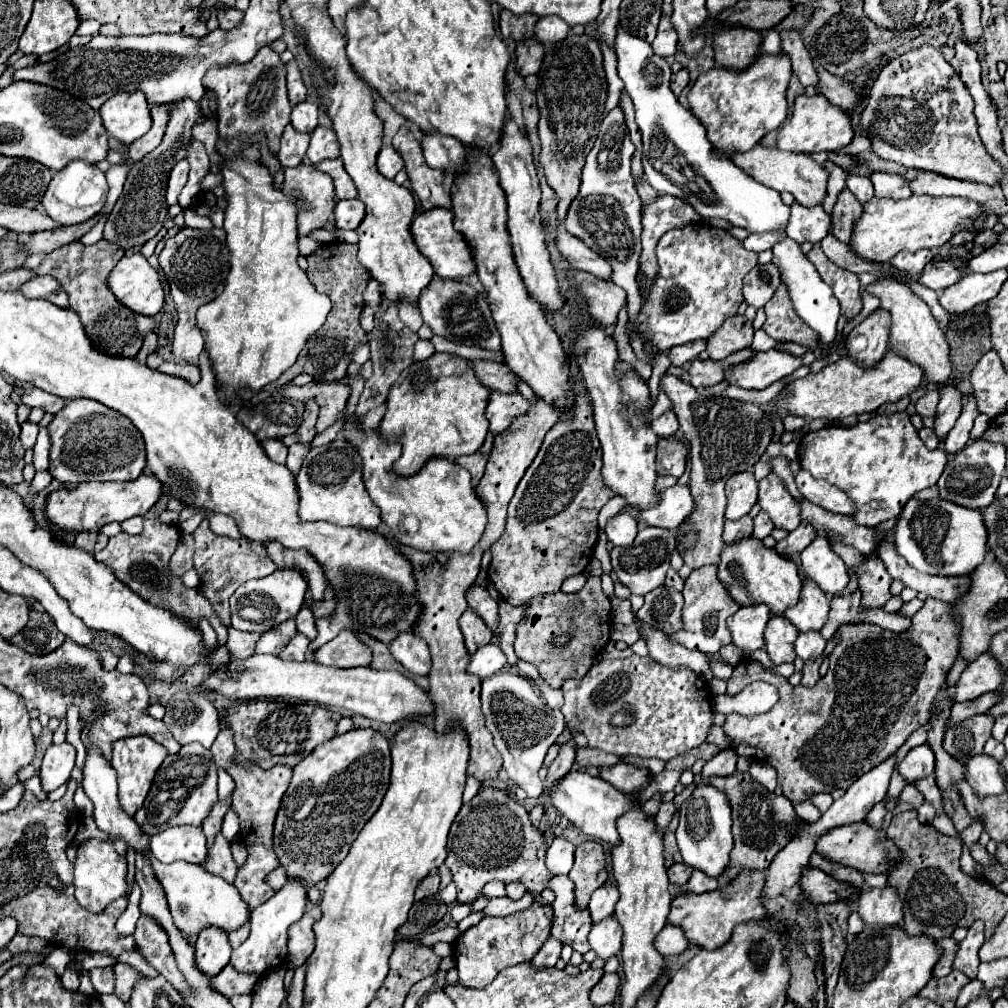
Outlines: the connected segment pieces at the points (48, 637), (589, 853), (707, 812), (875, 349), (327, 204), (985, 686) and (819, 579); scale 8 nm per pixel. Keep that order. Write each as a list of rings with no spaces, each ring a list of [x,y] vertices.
[[[32,609],[28,625],[18,635],[14,635],[10,643],[18,645],[20,649],[32,655],[46,655],[58,645],[62,645],[64,639],[66,637],[58,631],[54,621],[46,613],[38,613]]]
[[[584,841],[576,847],[574,867],[568,877],[574,881],[574,907],[582,911],[588,907],[592,891],[604,885],[608,877],[606,857],[598,841]]]
[[[698,785],[680,807],[680,825],[676,839],[682,859],[688,867],[706,873],[708,877],[720,877],[730,863],[732,851],[732,819],[726,795],[712,785]]]
[[[876,309],[872,315],[868,315],[850,331],[846,339],[848,357],[852,357],[860,367],[874,367],[874,363],[878,363],[888,349],[888,325],[890,317],[886,315],[886,311]]]
[[[300,163],[298,167],[290,167],[284,171],[284,187],[286,195],[300,193],[294,201],[298,205],[298,233],[308,235],[314,229],[320,229],[330,217],[336,205],[334,185],[330,175],[318,171],[314,165]]]
[[[990,653],[980,655],[974,663],[970,663],[960,681],[956,683],[956,697],[954,701],[970,701],[978,695],[984,695],[986,691],[994,691],[1002,685],[1004,669],[1000,667],[998,659]]]
[[[816,537],[802,553],[804,577],[814,581],[826,595],[838,595],[846,589],[850,575],[842,559],[834,553],[828,537]]]

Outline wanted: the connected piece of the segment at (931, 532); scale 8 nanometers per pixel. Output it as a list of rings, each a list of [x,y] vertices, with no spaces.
[[[910,499],[894,527],[894,545],[896,553],[908,561],[910,567],[918,569],[920,573],[928,575],[944,575],[944,577],[960,577],[960,575],[970,575],[984,559],[986,559],[986,527],[982,523],[982,515],[976,509],[968,507],[958,507],[946,499],[930,499],[930,501],[920,501],[920,499]]]

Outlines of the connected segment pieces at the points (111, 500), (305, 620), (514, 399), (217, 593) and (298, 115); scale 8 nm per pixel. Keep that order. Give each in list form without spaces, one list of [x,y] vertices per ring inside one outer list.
[[[140,475],[134,481],[108,481],[108,483],[82,483],[74,489],[54,491],[46,501],[46,517],[50,523],[70,529],[70,531],[98,531],[102,525],[112,521],[126,521],[136,515],[144,515],[162,495],[162,483],[154,475]]]
[[[302,607],[300,613],[296,615],[296,629],[298,633],[306,635],[308,639],[314,639],[316,635],[316,619],[308,607]]]
[[[492,391],[486,405],[486,419],[490,421],[490,431],[496,435],[510,427],[516,415],[526,413],[528,401],[520,393],[498,393]]]
[[[200,523],[200,527],[194,531],[194,539],[196,539],[194,569],[198,571],[200,581],[202,581],[200,589],[210,599],[212,607],[218,609],[218,615],[222,617],[222,621],[228,627],[230,625],[228,599],[236,591],[236,587],[242,585],[242,583],[246,583],[246,581],[250,581],[250,579],[260,579],[260,577],[266,577],[266,575],[274,573],[276,565],[272,563],[272,559],[266,553],[252,553],[252,549],[258,547],[256,543],[238,541],[238,539],[216,535],[216,533],[210,531],[208,523]]]
[[[306,99],[292,109],[292,127],[300,133],[312,133],[318,127],[318,101]]]

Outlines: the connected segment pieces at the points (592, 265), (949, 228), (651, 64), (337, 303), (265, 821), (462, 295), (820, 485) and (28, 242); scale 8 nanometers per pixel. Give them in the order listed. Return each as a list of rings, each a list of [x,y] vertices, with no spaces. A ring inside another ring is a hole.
[[[566,229],[556,231],[556,247],[560,255],[580,271],[588,271],[598,279],[610,279],[610,265],[592,249],[588,249],[578,237],[570,235]]]
[[[912,195],[902,201],[894,199],[870,199],[864,205],[864,213],[854,221],[850,251],[864,261],[888,263],[898,251],[936,249],[950,241],[958,231],[970,229],[972,223],[982,217],[980,205],[964,197],[932,197]]]
[[[620,25],[614,39],[614,51],[618,57],[618,75],[636,107],[636,123],[646,147],[642,165],[648,183],[660,195],[688,201],[696,213],[708,221],[724,219],[732,227],[742,227],[748,233],[784,231],[790,219],[790,207],[784,205],[778,191],[746,175],[730,161],[730,157],[718,155],[714,145],[708,143],[704,125],[674,97],[668,61],[654,55],[646,41],[628,35]]]
[[[332,241],[320,245],[314,253],[308,255],[308,269],[306,275],[314,283],[318,293],[326,293],[332,301],[332,311],[326,317],[326,323],[308,339],[306,347],[302,349],[298,361],[286,373],[312,373],[316,381],[338,381],[346,377],[346,367],[360,343],[368,343],[368,335],[360,327],[360,313],[364,307],[362,293],[370,281],[370,273],[358,263],[356,259],[356,245]]]
[[[226,717],[220,719],[220,733],[218,733],[210,751],[214,755],[216,765],[220,769],[224,769],[236,783],[236,789],[234,789],[234,795],[232,795],[232,807],[240,817],[240,835],[238,835],[238,839],[242,843],[246,843],[248,859],[240,867],[240,871],[236,875],[236,881],[234,881],[234,887],[240,891],[242,899],[246,901],[248,909],[252,911],[274,895],[272,887],[266,883],[266,875],[272,873],[280,865],[280,861],[274,853],[274,847],[272,847],[272,835],[274,835],[276,813],[278,813],[278,807],[282,803],[282,795],[288,789],[292,769],[286,767],[286,765],[274,765],[272,769],[262,769],[260,765],[256,765],[252,761],[236,763],[234,761],[236,745],[234,745],[234,739],[232,739],[232,729],[226,725]]]
[[[438,275],[432,277],[430,285],[418,297],[418,309],[422,313],[424,323],[432,329],[434,335],[442,335],[454,343],[476,345],[490,351],[500,351],[500,335],[496,331],[494,319],[490,315],[488,303],[484,295],[480,295],[474,287],[454,279],[442,279]]]
[[[798,469],[796,475],[796,485],[798,491],[802,493],[802,497],[814,505],[820,505],[832,513],[844,513],[844,515],[852,515],[854,507],[850,503],[850,499],[846,499],[844,491],[838,491],[838,487],[812,477],[806,469]]]
[[[106,213],[94,215],[94,219],[88,219],[86,223],[80,225],[70,225],[70,227],[56,227],[50,231],[38,231],[38,233],[22,233],[18,235],[18,241],[28,247],[30,253],[50,253],[66,243],[72,243],[74,239],[78,241],[82,235],[86,235]]]

